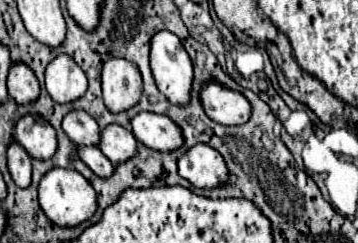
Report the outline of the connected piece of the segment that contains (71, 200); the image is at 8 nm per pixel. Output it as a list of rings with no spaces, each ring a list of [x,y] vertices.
[[[55,167],[49,169],[41,181],[39,181],[39,205],[45,211],[45,215],[61,225],[61,227],[73,227],[79,225],[83,221],[87,221],[95,209],[97,209],[97,195],[93,191],[93,187],[89,185],[89,181],[75,169],[63,169],[63,167]]]

